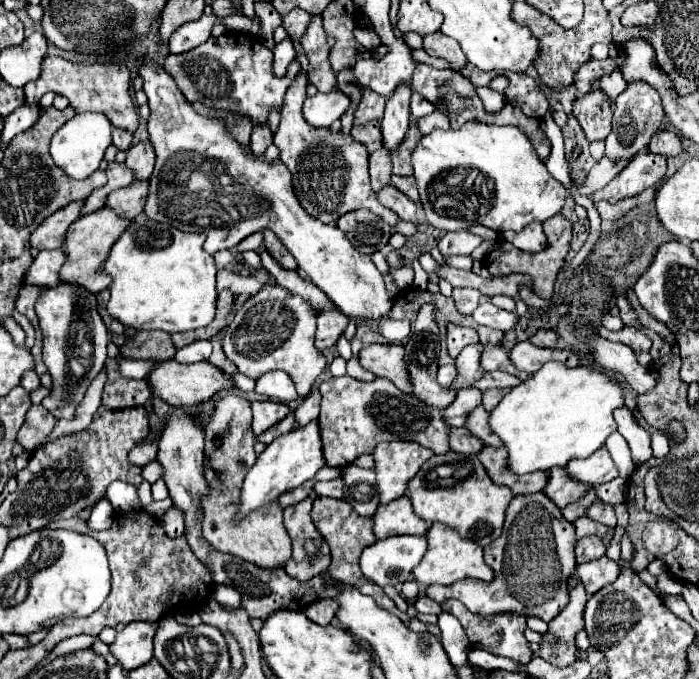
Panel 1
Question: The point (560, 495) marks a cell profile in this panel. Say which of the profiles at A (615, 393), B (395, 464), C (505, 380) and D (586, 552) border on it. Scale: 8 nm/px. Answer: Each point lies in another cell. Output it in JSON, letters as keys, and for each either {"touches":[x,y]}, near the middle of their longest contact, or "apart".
{"A":{"touches":[555,467]},"B":"apart","C":"apart","D":"apart"}

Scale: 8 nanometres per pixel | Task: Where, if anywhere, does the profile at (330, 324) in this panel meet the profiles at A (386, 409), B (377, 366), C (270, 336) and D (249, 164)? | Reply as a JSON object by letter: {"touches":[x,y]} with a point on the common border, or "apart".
{"A":"apart","B":"apart","C":{"touches":[314,335]},"D":{"touches":[341,312]}}

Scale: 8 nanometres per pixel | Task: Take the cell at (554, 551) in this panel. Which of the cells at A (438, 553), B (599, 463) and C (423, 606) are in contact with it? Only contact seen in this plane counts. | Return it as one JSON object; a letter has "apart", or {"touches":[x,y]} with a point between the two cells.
{"A":{"touches":[468,578]},"B":"apart","C":{"touches":[431,598]}}

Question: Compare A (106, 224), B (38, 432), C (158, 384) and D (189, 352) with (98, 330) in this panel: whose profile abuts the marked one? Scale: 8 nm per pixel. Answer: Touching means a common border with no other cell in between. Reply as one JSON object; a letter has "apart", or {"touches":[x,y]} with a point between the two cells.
{"A":{"touches":[78,286]},"B":{"touches":[48,411]},"C":"apart","D":"apart"}

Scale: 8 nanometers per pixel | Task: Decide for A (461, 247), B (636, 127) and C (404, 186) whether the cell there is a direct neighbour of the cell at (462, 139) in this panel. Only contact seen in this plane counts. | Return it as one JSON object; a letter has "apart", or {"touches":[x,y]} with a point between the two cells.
{"A":{"touches":[456,230]},"B":"apart","C":{"touches":[416,187]}}

